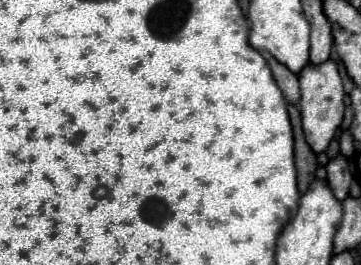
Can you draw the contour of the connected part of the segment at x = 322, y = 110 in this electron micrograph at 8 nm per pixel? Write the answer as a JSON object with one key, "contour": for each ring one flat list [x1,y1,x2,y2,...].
{"contour":[[332,59,318,63,318,65,308,63,298,73,298,81,300,81,300,91,302,91,298,107,302,113,302,125,304,125,306,141,310,143,314,153,322,153,322,151,326,151,328,143,332,141,332,137,334,137,338,125,342,123,342,117,344,117,345,92,340,73,338,73,338,65]]}

